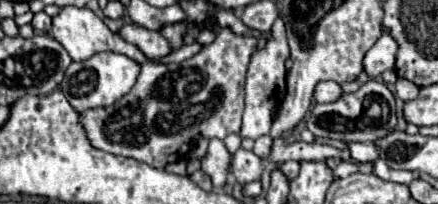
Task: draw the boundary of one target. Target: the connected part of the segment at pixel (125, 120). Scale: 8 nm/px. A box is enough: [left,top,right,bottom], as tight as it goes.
[79,28,257,170]

